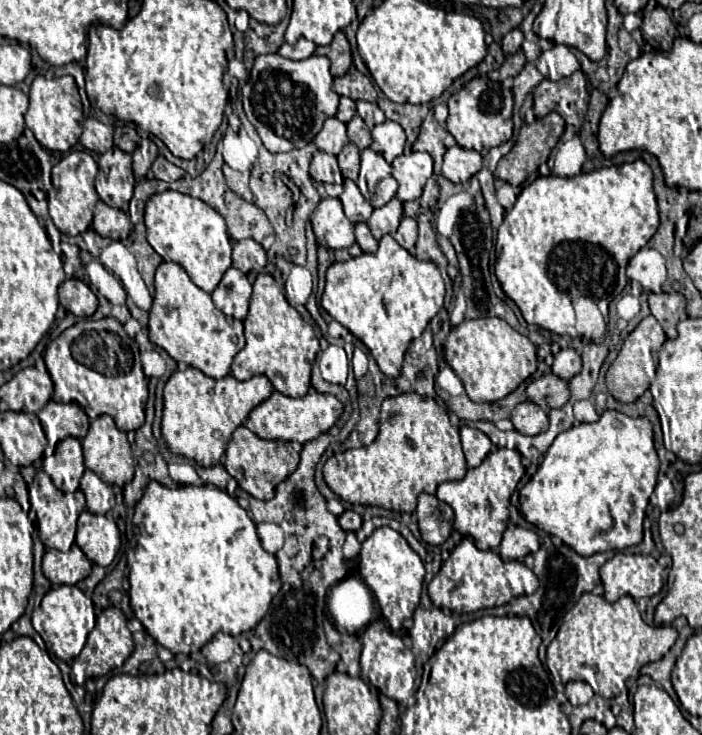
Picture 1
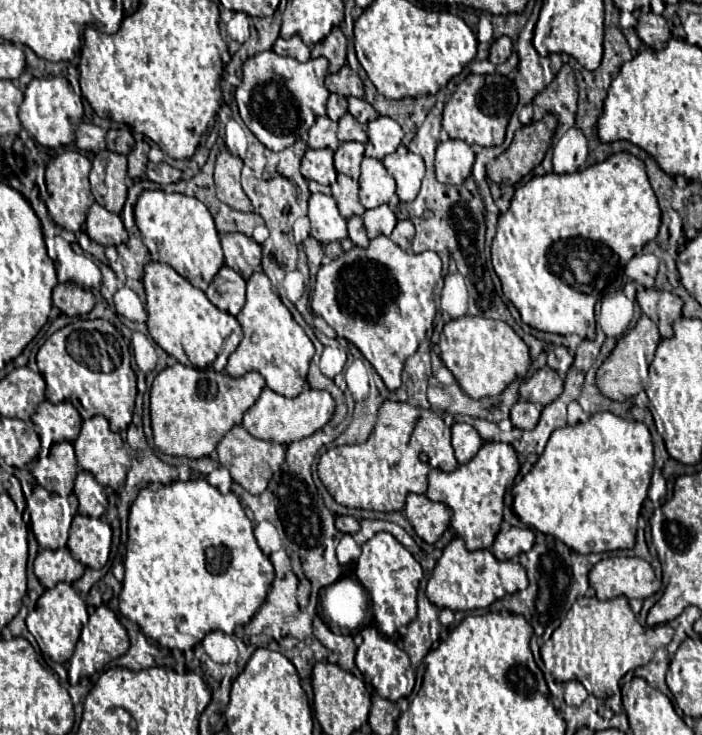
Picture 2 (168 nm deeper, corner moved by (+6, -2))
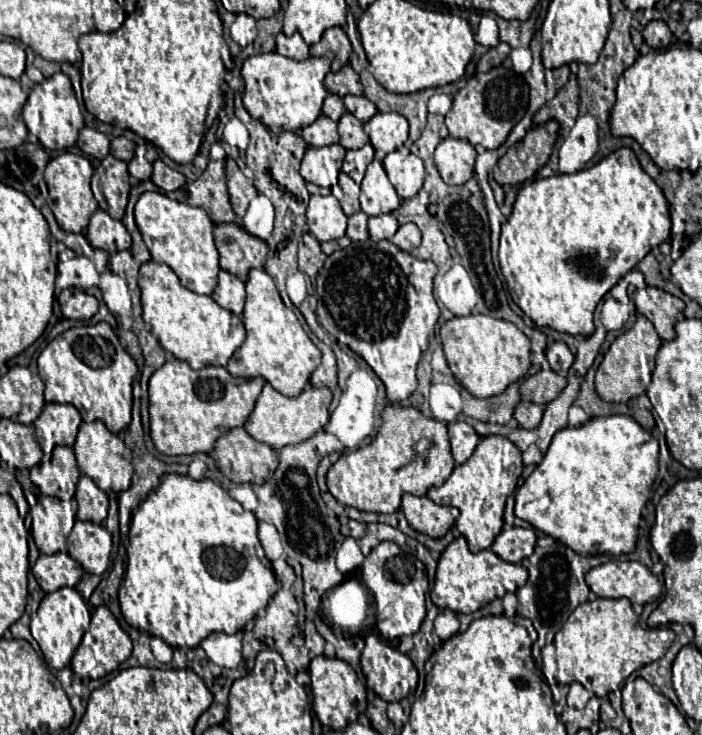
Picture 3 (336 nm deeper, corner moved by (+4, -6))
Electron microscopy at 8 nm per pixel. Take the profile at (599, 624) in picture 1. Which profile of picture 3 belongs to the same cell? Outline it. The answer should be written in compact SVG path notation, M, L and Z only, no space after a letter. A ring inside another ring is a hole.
M595 598L577 606L553 642L541 650L542 671L550 688L555 684L579 682L603 698L619 690L631 672L663 658L673 638L675 632L671 628L643 630L627 598Z

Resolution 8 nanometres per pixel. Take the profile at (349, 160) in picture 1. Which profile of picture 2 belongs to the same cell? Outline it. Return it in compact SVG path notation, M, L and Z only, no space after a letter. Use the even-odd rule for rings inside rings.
M343 142L335 152L336 171L347 174L354 181L358 181L363 150L365 150L365 146L361 142Z

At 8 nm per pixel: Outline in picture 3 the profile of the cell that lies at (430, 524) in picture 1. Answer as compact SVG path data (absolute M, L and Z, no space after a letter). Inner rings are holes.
M403 494L401 510L405 512L405 518L413 530L427 534L431 538L445 536L445 532L454 526L459 515L457 508L441 506L427 496L413 494Z

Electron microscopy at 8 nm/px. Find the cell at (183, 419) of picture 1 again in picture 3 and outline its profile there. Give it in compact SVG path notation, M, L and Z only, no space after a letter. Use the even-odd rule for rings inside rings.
M183 360L165 362L149 380L151 440L155 448L169 456L211 452L219 436L245 424L263 386L265 378L235 378L223 366L193 370Z

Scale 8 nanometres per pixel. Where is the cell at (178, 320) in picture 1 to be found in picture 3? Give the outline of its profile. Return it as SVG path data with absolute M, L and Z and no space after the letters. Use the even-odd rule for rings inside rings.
M153 260L139 270L143 320L151 326L159 344L175 358L187 362L191 368L227 366L231 354L245 342L245 328L237 314L221 308L211 296L201 296L185 286L167 264Z

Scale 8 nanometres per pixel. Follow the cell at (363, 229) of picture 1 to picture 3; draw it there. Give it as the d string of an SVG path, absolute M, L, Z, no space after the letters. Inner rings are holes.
M355 212L353 216L349 216L347 222L347 236L355 242L365 242L369 238L369 230L367 230L367 214L363 212Z

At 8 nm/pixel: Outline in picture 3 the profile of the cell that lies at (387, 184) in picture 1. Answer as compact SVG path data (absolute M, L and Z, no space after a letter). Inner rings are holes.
M379 160L371 162L371 166L367 166L365 178L361 182L359 200L361 200L361 210L367 216L389 214L389 212L399 208L401 200L393 188L393 184L389 182Z

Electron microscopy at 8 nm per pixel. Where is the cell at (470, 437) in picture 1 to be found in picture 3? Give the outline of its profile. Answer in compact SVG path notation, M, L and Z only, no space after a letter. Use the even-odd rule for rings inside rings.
M451 422L449 438L451 438L451 452L457 464L463 464L479 444L479 434L467 422Z

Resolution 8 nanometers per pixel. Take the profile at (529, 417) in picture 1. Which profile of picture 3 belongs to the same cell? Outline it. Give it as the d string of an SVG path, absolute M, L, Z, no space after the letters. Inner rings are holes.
M521 400L515 408L515 418L519 422L519 426L523 428L535 428L539 422L541 422L541 416L543 416L543 406L541 404L535 404L535 402L525 402Z

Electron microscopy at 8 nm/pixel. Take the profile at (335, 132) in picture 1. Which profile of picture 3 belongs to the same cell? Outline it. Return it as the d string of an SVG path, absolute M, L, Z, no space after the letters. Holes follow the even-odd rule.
M321 114L311 126L305 126L303 128L303 140L309 146L329 146L329 144L337 144L339 142L337 122L333 122L325 114Z

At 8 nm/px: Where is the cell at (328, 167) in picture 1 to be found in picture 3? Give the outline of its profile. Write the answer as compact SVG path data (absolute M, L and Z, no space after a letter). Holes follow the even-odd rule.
M331 144L331 146L321 146L321 148L309 146L303 160L301 160L301 176L307 182L313 182L313 184L317 184L321 188L332 188L338 183L341 165L346 152L347 150L341 144Z

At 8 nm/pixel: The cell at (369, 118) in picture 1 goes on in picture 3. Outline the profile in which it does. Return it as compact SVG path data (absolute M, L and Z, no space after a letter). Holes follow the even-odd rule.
M345 96L343 98L345 106L347 106L347 111L351 112L355 118L359 118L361 122L367 122L369 118L373 118L377 114L377 108L371 100L367 100L365 96Z

